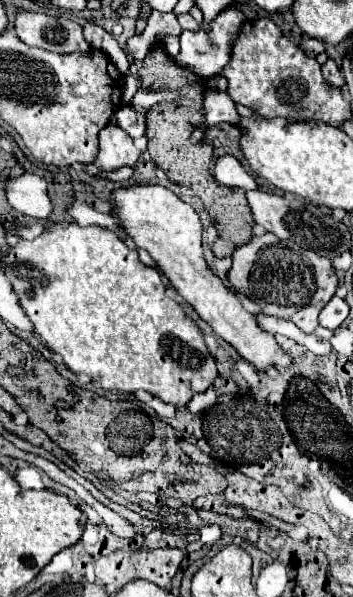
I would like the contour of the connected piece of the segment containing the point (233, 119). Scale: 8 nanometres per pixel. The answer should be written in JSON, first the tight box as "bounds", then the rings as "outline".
{"bounds":[190,90,238,144],"outline":[[[206,90],[204,92],[204,112],[202,112],[202,122],[192,130],[190,142],[200,144],[200,140],[204,140],[206,132],[212,126],[218,126],[222,122],[230,122],[236,124],[238,122],[238,112],[234,108],[232,98],[226,92],[214,92],[214,90]]]}

